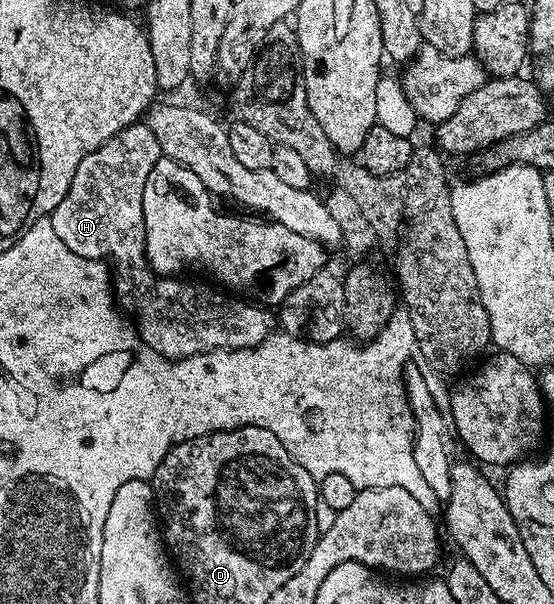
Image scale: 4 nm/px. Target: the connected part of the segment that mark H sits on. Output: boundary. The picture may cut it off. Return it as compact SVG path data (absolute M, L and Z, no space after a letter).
M137 122L122 130L114 138L110 138L94 154L86 154L70 182L70 190L66 190L66 198L58 202L56 209L50 213L54 230L64 236L64 240L88 260L109 260L113 262L112 272L122 280L153 279L153 272L148 267L145 254L145 219L142 211L142 190L146 190L146 178L150 178L150 170L162 158L154 132L147 123Z

